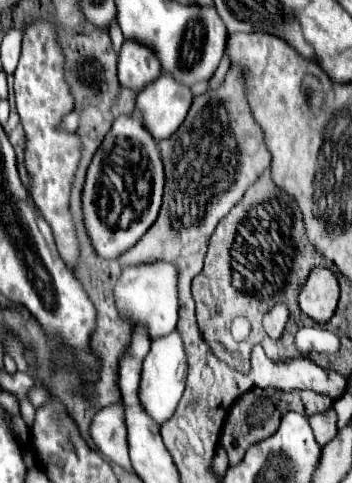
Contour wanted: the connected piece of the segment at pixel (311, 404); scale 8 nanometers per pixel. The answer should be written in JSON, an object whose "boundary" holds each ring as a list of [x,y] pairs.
{"boundary":[[[255,387],[255,389],[247,391],[229,409],[229,415],[227,415],[223,433],[221,433],[221,447],[225,447],[225,451],[229,455],[229,465],[237,465],[251,445],[271,437],[277,431],[279,421],[281,421],[285,411],[301,409],[307,415],[315,415],[315,413],[323,413],[323,411],[327,411],[331,407],[333,407],[333,399],[327,397],[327,395],[315,393],[315,391],[291,391],[291,393],[283,393],[279,389],[273,389],[273,387],[271,389],[257,389]]]}

